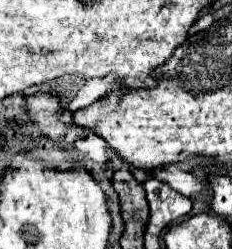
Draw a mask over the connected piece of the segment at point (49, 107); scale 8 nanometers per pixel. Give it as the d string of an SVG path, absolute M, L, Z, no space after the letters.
M34 93L34 95L26 97L26 111L28 111L30 123L34 123L44 137L48 137L56 143L72 145L76 139L84 137L82 127L78 127L74 123L64 125L60 121L62 105L60 105L58 97L54 97L54 95Z

